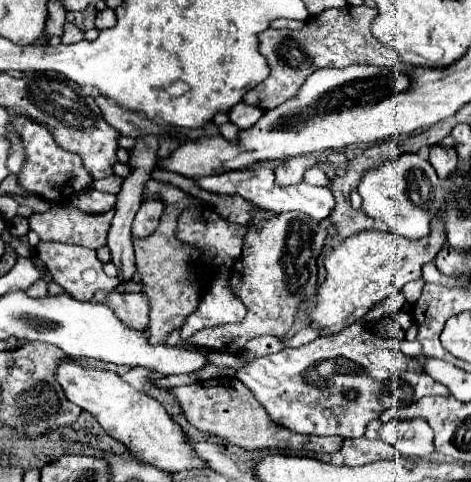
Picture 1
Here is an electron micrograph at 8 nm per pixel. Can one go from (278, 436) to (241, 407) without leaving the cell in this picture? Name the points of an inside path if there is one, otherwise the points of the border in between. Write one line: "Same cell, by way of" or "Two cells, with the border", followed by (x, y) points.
Same cell, by way of (251, 434)

